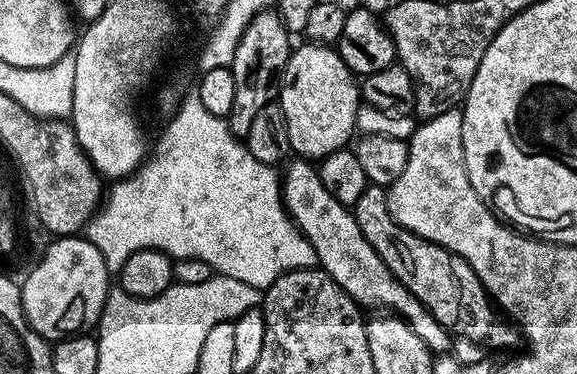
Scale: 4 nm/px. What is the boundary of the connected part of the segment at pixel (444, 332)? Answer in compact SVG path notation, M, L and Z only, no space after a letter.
M304 158L290 159L284 168L281 198L285 201L285 209L290 218L314 247L320 268L362 309L377 310L382 304L385 307L382 309L407 321L411 330L423 338L430 352L448 353L451 348L449 331L435 322L431 310L427 310L427 306L423 306L423 302L419 302L419 298L415 298L415 294L411 294L411 290L407 290L407 286L403 286L395 274L391 274L391 270L387 270L383 258L379 258L379 254L371 250L371 242L363 238L363 230L359 230L359 222L355 222L352 211L331 198L331 194L327 194L327 186L323 186L317 168Z

